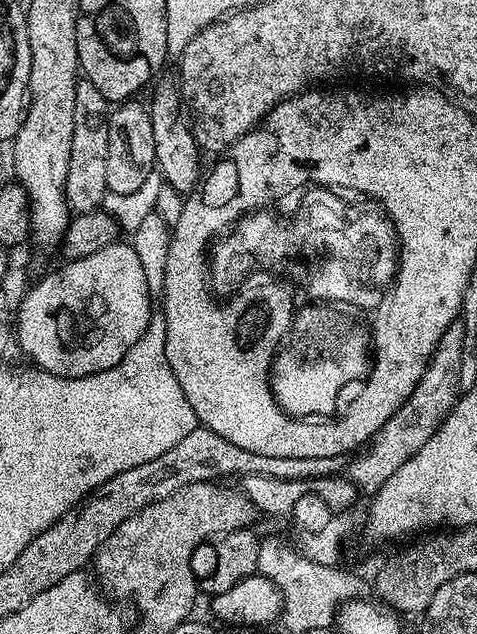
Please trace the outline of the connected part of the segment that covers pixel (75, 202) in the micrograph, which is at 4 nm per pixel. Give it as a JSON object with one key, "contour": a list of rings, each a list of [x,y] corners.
{"contour":[[[76,81],[74,91],[74,139],[70,139],[70,171],[66,171],[66,199],[73,214],[94,213],[101,208],[106,187],[106,159],[110,151],[110,102],[94,83]]]}

